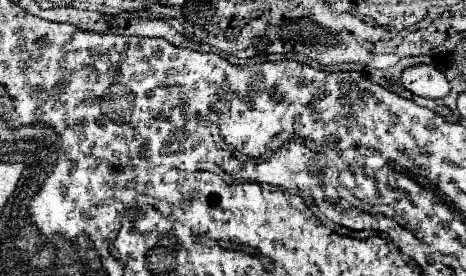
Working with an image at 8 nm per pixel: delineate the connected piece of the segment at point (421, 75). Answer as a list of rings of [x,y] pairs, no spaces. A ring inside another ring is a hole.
[[[414,65],[402,71],[400,77],[402,85],[418,95],[418,97],[428,97],[428,99],[440,99],[448,95],[450,83],[446,81],[444,73],[438,71],[434,65]]]

